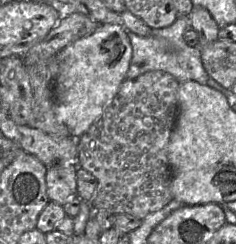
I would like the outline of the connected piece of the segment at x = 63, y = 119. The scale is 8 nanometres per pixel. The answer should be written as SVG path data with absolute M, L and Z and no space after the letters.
M101 24L92 35L66 46L56 57L55 115L59 122L68 127L72 137L79 138L101 117L117 95L123 81L127 79L127 72L132 59L132 46L123 25Z

